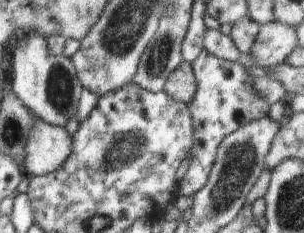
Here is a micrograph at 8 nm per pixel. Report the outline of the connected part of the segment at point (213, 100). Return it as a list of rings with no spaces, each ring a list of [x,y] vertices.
[[[207,50],[193,60],[192,70],[196,77],[196,92],[188,104],[192,117],[193,147],[190,151],[189,167],[185,176],[178,181],[178,196],[194,196],[207,183],[210,169],[215,163],[218,145],[226,135],[233,133],[243,124],[261,119],[271,107],[254,92],[253,80],[246,67],[238,62],[230,62],[215,57]]]

